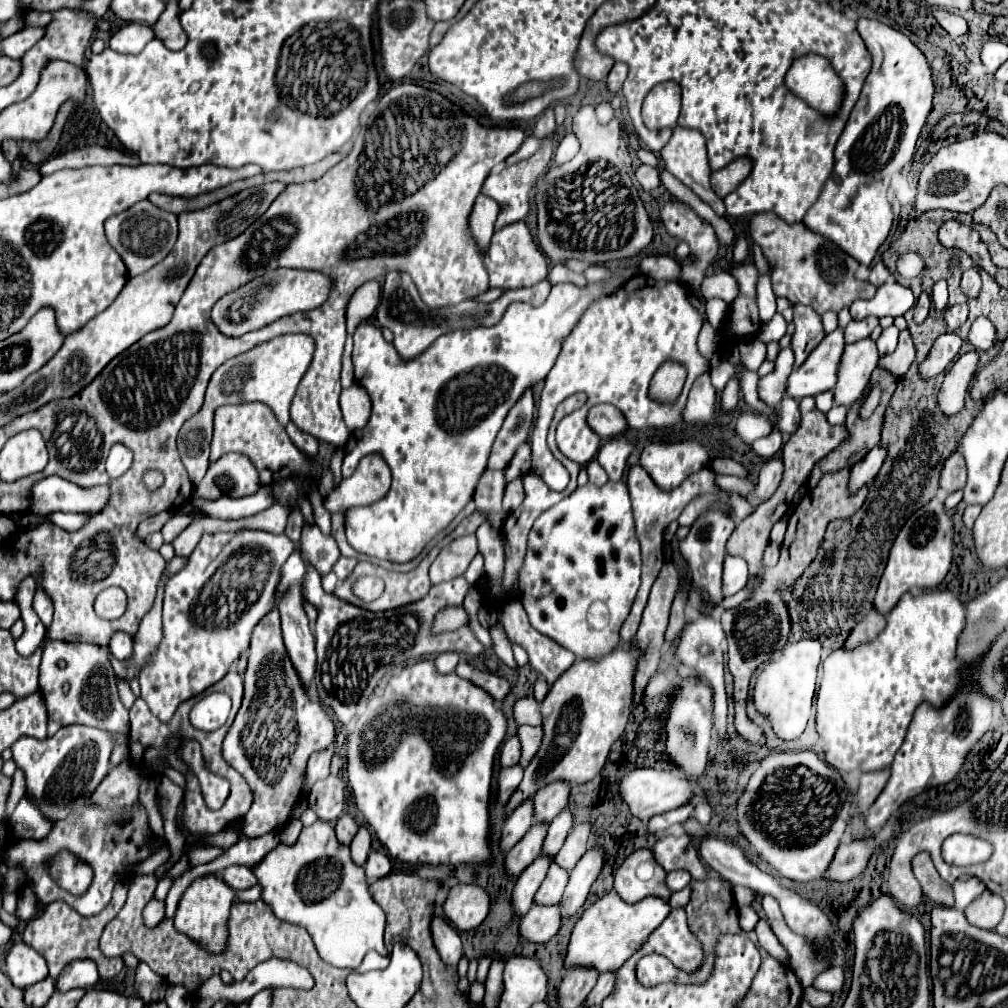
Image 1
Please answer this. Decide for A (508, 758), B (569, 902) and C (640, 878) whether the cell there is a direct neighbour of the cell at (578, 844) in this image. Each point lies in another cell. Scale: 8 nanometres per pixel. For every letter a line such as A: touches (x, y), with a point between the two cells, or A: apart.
A: apart
B: touches (581, 856)
C: apart

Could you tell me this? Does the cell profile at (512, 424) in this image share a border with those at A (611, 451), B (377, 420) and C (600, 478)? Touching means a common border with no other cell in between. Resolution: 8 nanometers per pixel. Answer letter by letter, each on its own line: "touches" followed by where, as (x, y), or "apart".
A: apart
B: touches (512, 406)
C: apart

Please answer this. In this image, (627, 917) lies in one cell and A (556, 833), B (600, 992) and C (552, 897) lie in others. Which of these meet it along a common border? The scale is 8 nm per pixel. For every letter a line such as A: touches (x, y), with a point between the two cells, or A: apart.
A: apart
B: touches (607, 970)
C: apart

